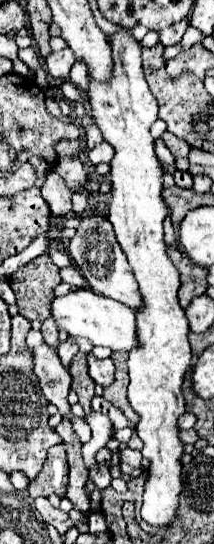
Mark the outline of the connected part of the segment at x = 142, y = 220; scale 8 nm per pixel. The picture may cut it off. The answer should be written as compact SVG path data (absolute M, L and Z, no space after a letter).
M120 27L116 33L108 35L108 43L112 49L112 77L106 83L98 83L88 75L88 103L90 103L90 115L98 129L102 131L104 141L108 141L114 147L114 159L110 161L110 181L112 181L112 199L110 199L110 223L114 225L116 239L122 247L122 251L128 257L128 263L134 269L134 277L138 281L138 291L142 295L142 307L136 311L136 325L138 325L138 341L140 347L130 351L128 357L128 373L130 373L130 385L128 385L128 399L134 411L140 415L138 423L138 437L142 439L142 455L150 461L150 477L144 487L144 503L142 503L142 519L148 521L154 527L168 525L176 519L178 509L178 493L182 489L180 483L180 471L182 463L180 457L184 453L184 443L178 439L178 417L186 411L184 409L184 397L182 397L182 381L184 373L190 367L190 343L188 343L188 321L184 315L184 309L178 305L178 287L180 277L166 255L164 245L164 219L168 215L168 207L162 199L162 165L158 163L158 157L154 153L154 139L150 135L150 125L158 119L158 103L154 95L148 89L148 83L142 73L142 47L132 37L130 29Z

